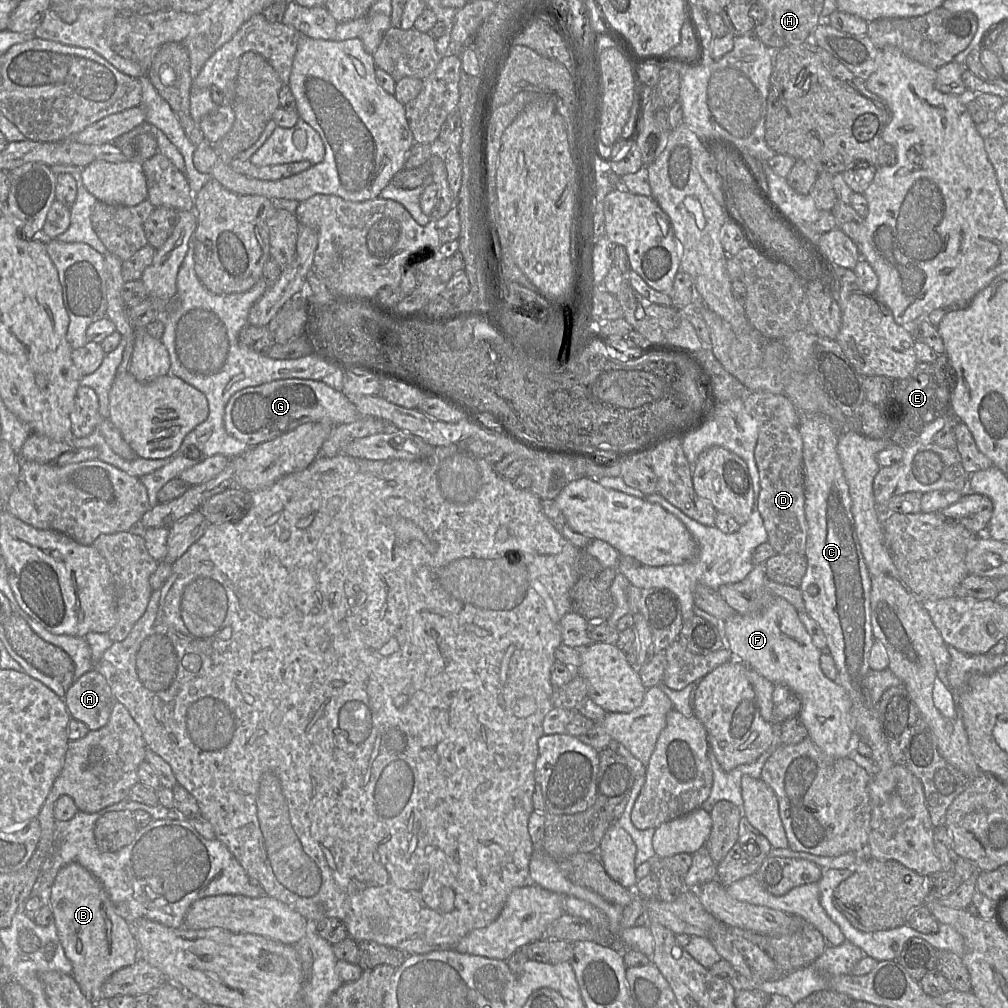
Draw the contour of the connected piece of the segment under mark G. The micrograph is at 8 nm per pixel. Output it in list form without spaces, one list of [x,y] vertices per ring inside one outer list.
[[[289,378],[274,380],[236,392],[227,402],[224,427],[228,434],[254,447],[307,422],[348,424],[362,417],[345,394],[322,381]]]

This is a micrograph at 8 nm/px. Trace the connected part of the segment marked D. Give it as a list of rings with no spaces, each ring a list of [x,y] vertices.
[[[747,392],[744,406],[758,424],[754,450],[760,481],[757,509],[763,520],[768,542],[779,554],[805,554],[808,526],[804,509],[803,443],[798,412],[785,395],[770,392]]]

